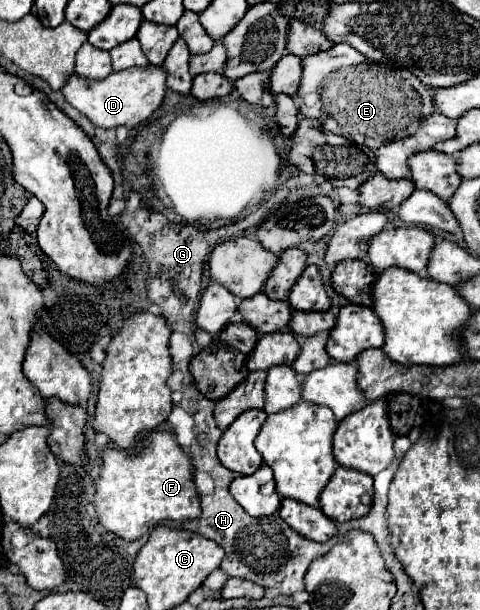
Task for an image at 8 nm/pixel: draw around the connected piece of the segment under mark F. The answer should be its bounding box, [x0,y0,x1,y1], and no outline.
[93,430,199,542]

